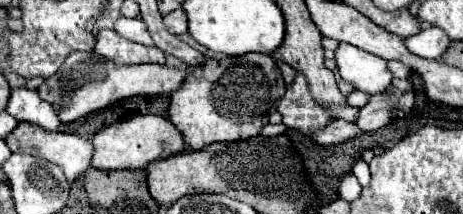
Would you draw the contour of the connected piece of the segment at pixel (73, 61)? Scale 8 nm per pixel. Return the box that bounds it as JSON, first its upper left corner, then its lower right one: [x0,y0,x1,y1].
[37,53,187,123]

